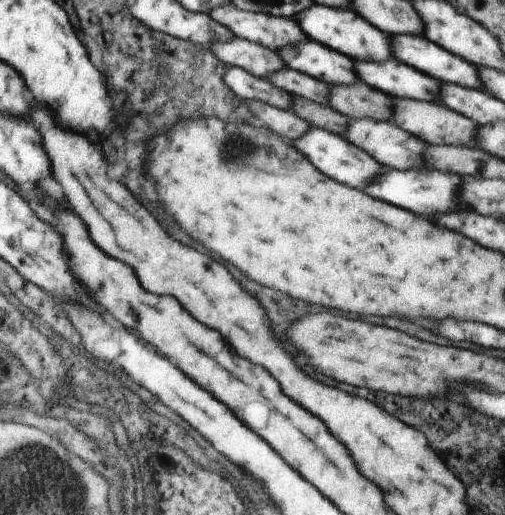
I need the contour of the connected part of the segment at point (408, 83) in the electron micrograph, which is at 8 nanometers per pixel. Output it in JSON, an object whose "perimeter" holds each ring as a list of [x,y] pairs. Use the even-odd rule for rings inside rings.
{"perimeter":[[[394,57],[384,62],[354,61],[354,68],[360,81],[394,98],[439,102],[442,82]]]}

